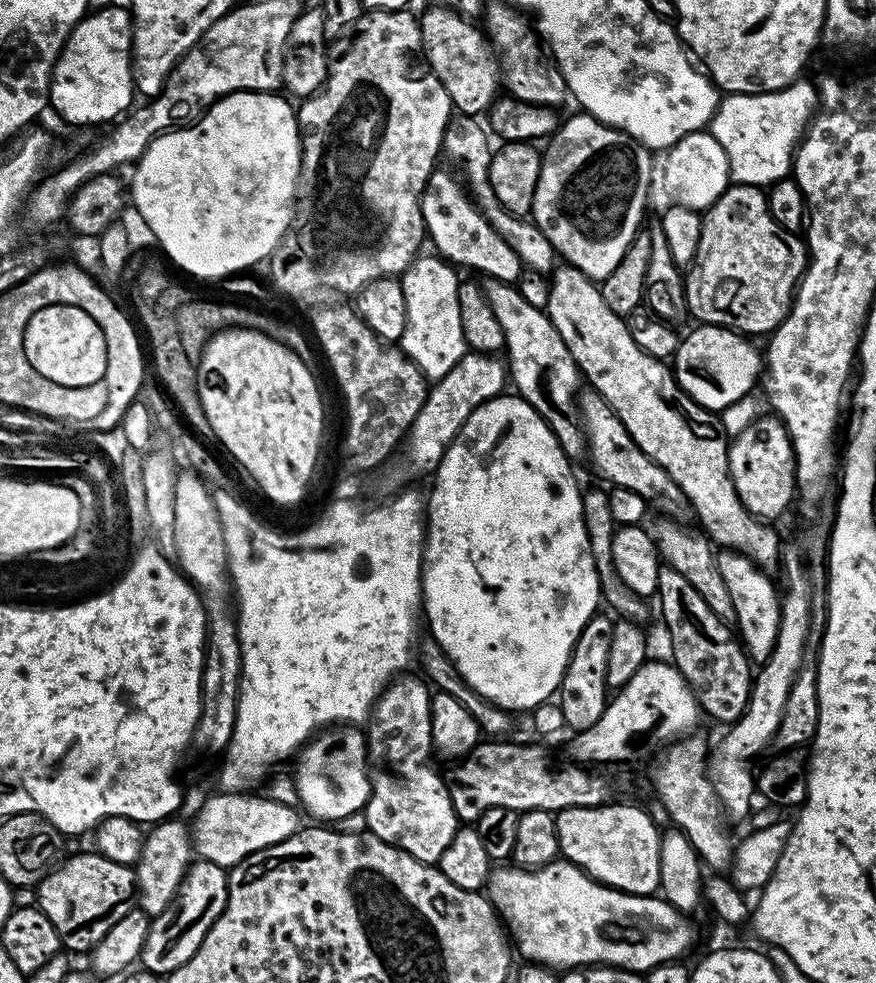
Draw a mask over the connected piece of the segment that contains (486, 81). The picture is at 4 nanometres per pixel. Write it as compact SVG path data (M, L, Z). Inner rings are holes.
M443 6L428 8L418 16L420 33L427 41L428 60L432 63L431 75L445 88L457 113L479 117L491 109L498 96L496 87L501 87L502 80L498 75L497 57L490 51L485 33L481 29L480 33L468 20L471 19Z

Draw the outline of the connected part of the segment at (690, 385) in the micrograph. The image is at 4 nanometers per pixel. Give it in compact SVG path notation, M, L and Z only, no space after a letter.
M701 323L687 337L680 341L680 347L674 357L674 375L681 388L694 391L703 385L710 390L712 400L718 407L724 408L735 400L740 400L744 392L740 389L740 372L749 372L750 375L761 375L762 356L756 352L744 352L740 345L742 339L739 331L731 328L722 328L718 324Z

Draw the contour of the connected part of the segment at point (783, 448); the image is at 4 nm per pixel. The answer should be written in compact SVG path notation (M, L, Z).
M767 414L761 420L748 424L728 445L728 469L736 493L749 512L760 518L776 516L797 491L796 449L784 421L775 415Z

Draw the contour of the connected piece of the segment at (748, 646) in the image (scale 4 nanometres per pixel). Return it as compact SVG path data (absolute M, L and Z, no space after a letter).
M724 550L717 555L716 561L718 574L722 574L722 582L726 582L730 602L734 602L735 627L738 629L742 647L747 652L749 661L763 666L771 659L777 646L780 634L781 597L779 595L776 597L776 588L768 577L771 575L765 569L759 568L749 556Z

